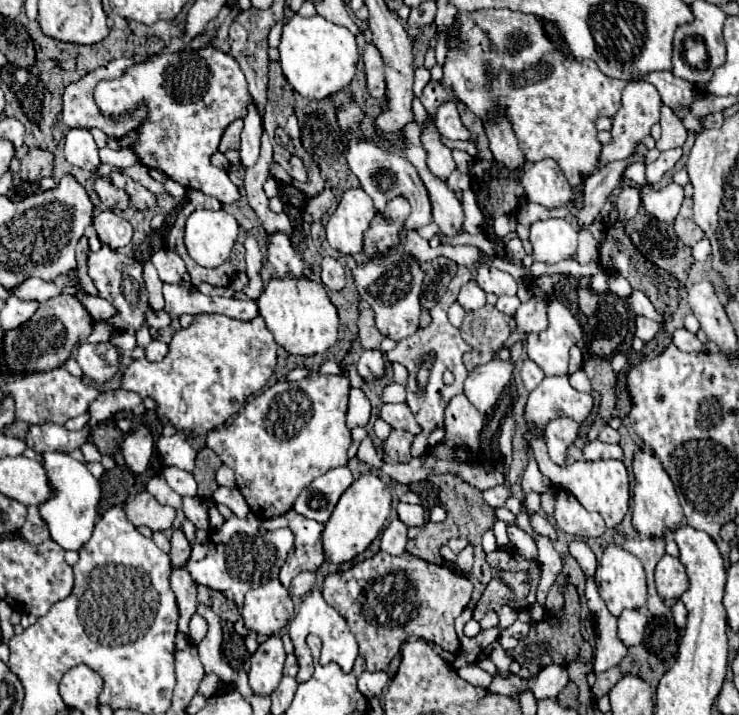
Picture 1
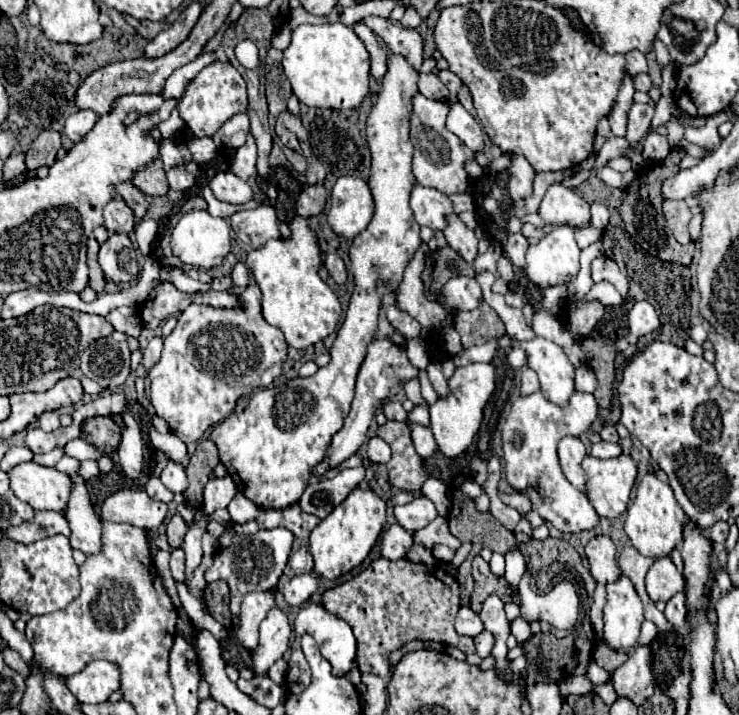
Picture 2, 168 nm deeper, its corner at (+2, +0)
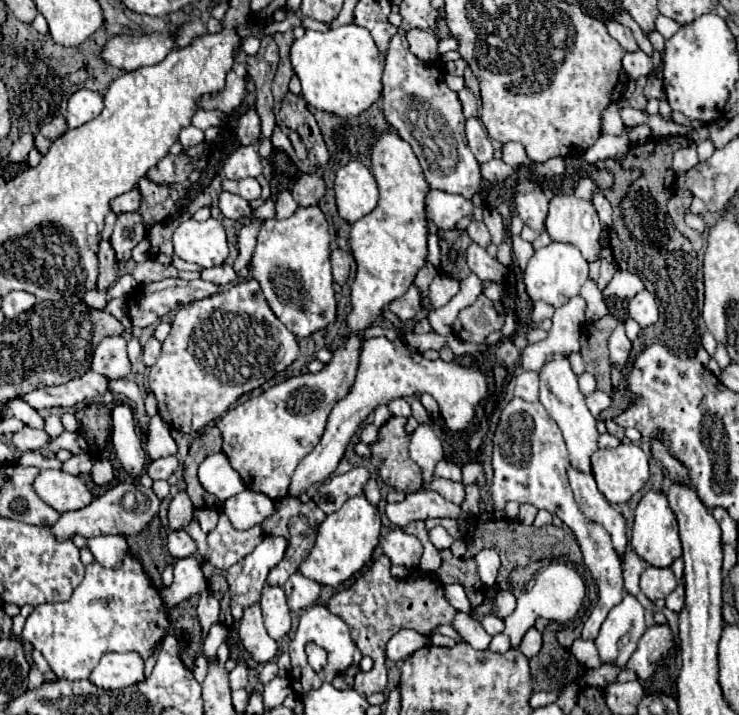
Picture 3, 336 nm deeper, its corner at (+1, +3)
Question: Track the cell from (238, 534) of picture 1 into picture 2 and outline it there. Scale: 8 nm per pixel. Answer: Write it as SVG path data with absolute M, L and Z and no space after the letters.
M261 529L257 535L237 535L229 549L219 549L209 573L217 573L217 579L227 581L231 589L231 613L239 615L239 605L249 591L275 589L291 553L293 533L289 529Z

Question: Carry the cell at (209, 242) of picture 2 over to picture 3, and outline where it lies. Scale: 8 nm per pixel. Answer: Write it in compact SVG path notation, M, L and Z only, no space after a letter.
M188 218L174 232L174 252L182 260L194 262L202 268L224 264L228 258L228 242L222 222L216 218L204 222Z

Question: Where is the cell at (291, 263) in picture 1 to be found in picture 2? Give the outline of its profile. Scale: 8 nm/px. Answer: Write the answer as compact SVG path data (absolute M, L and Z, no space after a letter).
M269 205L237 211L229 217L229 225L243 243L249 243L255 249L259 249L267 239L281 237L275 211Z

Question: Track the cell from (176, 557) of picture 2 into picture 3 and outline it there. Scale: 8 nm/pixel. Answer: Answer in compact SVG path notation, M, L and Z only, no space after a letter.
M186 530L170 532L170 536L168 536L168 552L170 552L172 558L186 558L186 556L196 552L196 544L188 536Z

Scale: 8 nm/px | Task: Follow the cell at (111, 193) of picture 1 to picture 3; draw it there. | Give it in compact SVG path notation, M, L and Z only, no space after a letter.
M140 178L138 190L142 194L142 204L138 212L144 218L146 228L164 220L174 210L174 202L178 194L170 186L160 186L160 184L150 182L148 178Z

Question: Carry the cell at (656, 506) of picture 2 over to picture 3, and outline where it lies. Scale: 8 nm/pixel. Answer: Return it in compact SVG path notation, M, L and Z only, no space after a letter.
M648 490L642 496L640 504L636 506L630 544L634 546L636 554L640 558L644 558L644 562L648 562L650 566L658 566L658 568L670 566L674 562L674 558L682 556L680 536L678 536L678 522L676 522L676 516L674 516L672 508L668 506L668 498L662 490Z

